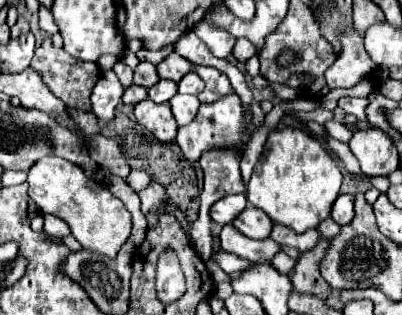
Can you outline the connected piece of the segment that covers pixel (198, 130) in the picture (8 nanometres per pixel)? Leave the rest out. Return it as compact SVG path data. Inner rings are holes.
M237 94L225 96L225 100L219 100L217 104L203 104L195 116L193 122L187 126L181 126L177 132L175 142L179 144L183 156L189 162L199 162L199 158L213 148L223 148L223 150L237 150L239 154L245 152L247 142L251 140L251 134L257 130L253 122L245 120L245 110L241 106L241 100Z

